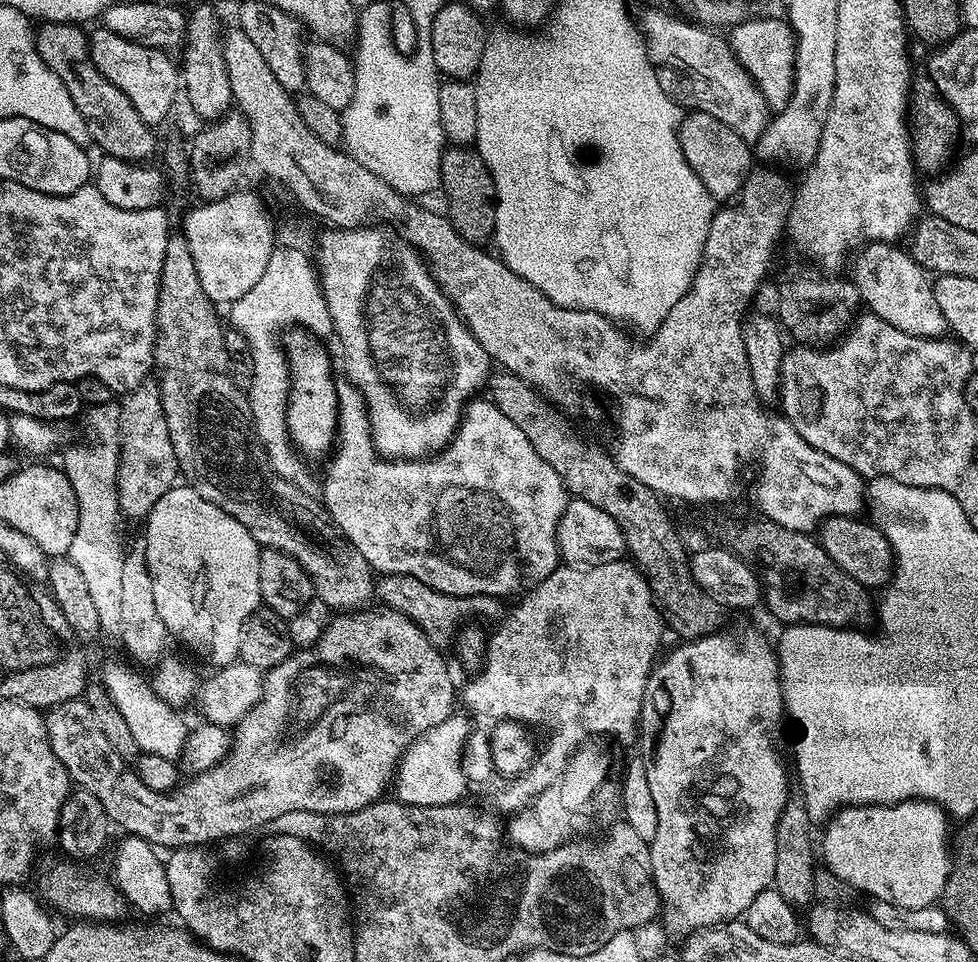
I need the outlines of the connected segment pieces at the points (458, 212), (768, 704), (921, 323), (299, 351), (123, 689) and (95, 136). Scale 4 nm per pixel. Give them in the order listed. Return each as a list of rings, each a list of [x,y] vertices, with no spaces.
[[[468,146],[445,147],[440,159],[440,188],[444,192],[444,200],[448,203],[446,215],[451,220],[454,230],[466,242],[480,246],[484,239],[491,237],[496,230],[496,191],[494,190],[494,178],[486,166],[486,162],[479,152]]]
[[[736,628],[733,632],[724,632],[725,630],[717,630],[710,636],[702,636],[698,640],[689,640],[681,643],[681,648],[676,648],[664,661],[661,659],[659,663],[653,667],[648,678],[648,689],[644,692],[644,707],[640,709],[640,722],[638,732],[641,742],[644,743],[646,753],[645,768],[647,785],[650,786],[650,795],[653,798],[654,807],[658,810],[658,830],[654,834],[654,838],[650,841],[652,850],[652,873],[654,874],[654,882],[656,889],[660,892],[660,902],[662,905],[662,921],[664,920],[664,928],[668,932],[673,932],[679,938],[686,938],[691,932],[697,932],[699,928],[711,928],[713,924],[726,924],[730,920],[739,920],[743,917],[744,912],[750,906],[750,902],[754,902],[754,898],[758,894],[762,894],[762,890],[773,887],[775,878],[775,831],[778,830],[778,822],[780,816],[784,812],[786,802],[790,799],[788,792],[788,772],[784,769],[784,760],[780,757],[780,752],[776,749],[776,744],[772,741],[772,732],[776,732],[780,728],[780,723],[785,723],[786,711],[784,708],[784,688],[780,685],[780,658],[775,647],[768,645],[768,640],[756,628]]]
[[[869,242],[855,253],[850,279],[856,285],[861,301],[867,311],[873,312],[882,322],[898,326],[915,336],[943,337],[949,331],[946,314],[934,299],[933,281],[921,264],[912,257],[911,251],[904,252],[892,242]]]
[[[300,334],[286,340],[286,355],[290,383],[284,417],[288,423],[288,438],[301,457],[324,456],[333,451],[338,439],[340,406],[336,399],[337,377],[332,377],[332,360],[321,341],[311,334]]]
[[[110,660],[102,668],[100,682],[125,719],[126,726],[129,727],[141,753],[158,754],[159,757],[168,759],[177,759],[181,755],[190,731],[189,727],[185,726],[180,716],[182,714],[177,709],[158,698],[149,686],[146,676],[129,672],[118,660]]]
[[[44,22],[39,28],[40,33],[37,31],[34,36],[38,54],[42,62],[62,78],[62,86],[70,90],[70,98],[74,98],[74,106],[78,106],[78,114],[82,114],[88,127],[89,141],[93,145],[96,143],[105,157],[114,160],[151,161],[151,156],[158,152],[153,125],[142,122],[130,98],[126,98],[126,94],[122,94],[122,90],[118,90],[118,86],[114,86],[98,66],[94,66],[92,51],[88,49],[89,33],[84,33],[85,29],[79,24]]]

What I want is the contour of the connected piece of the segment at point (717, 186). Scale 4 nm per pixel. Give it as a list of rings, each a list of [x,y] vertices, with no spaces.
[[[693,110],[689,116],[687,113],[681,119],[680,145],[686,162],[690,162],[694,174],[698,174],[698,178],[708,187],[710,195],[720,202],[739,197],[744,179],[754,167],[754,152],[743,138],[730,130],[730,126],[718,122],[718,118],[714,118],[709,112]]]

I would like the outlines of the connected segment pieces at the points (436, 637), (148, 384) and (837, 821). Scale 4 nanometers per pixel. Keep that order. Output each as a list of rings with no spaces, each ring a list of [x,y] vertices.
[[[381,575],[375,581],[374,592],[378,600],[380,596],[379,603],[383,607],[393,608],[406,614],[406,618],[413,620],[426,634],[426,638],[430,638],[432,645],[441,650],[447,649],[447,644],[449,647],[455,641],[458,629],[465,622],[471,621],[468,620],[471,616],[485,616],[486,619],[492,620],[496,615],[498,615],[497,617],[501,615],[501,601],[497,597],[442,594],[438,590],[426,586],[426,582],[418,582],[418,578],[413,576]]]
[[[155,379],[143,380],[123,397],[120,404],[120,465],[118,492],[120,511],[125,517],[143,521],[162,494],[177,487],[180,467],[170,446],[170,430],[166,430],[166,414],[162,410],[160,385]]]
[[[904,800],[900,804],[850,804],[835,813],[827,821],[828,829],[824,832],[824,860],[823,863],[838,878],[842,878],[849,889],[865,892],[865,897],[882,898],[886,902],[894,902],[894,906],[906,906],[907,908],[917,908],[918,906],[930,906],[937,903],[943,897],[944,887],[948,881],[948,875],[952,872],[954,863],[954,852],[950,847],[950,832],[948,836],[948,823],[950,817],[940,805],[932,800]]]

